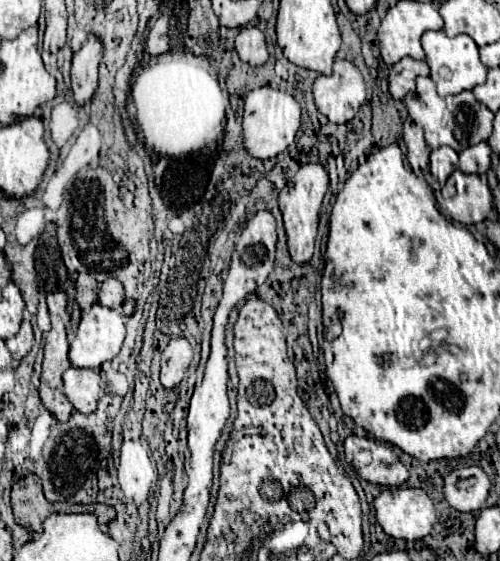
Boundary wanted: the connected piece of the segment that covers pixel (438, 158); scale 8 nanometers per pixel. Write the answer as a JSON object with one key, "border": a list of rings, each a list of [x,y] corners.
{"border":[[[439,147],[431,151],[431,175],[441,185],[455,169],[457,169],[457,153],[451,147]]]}

